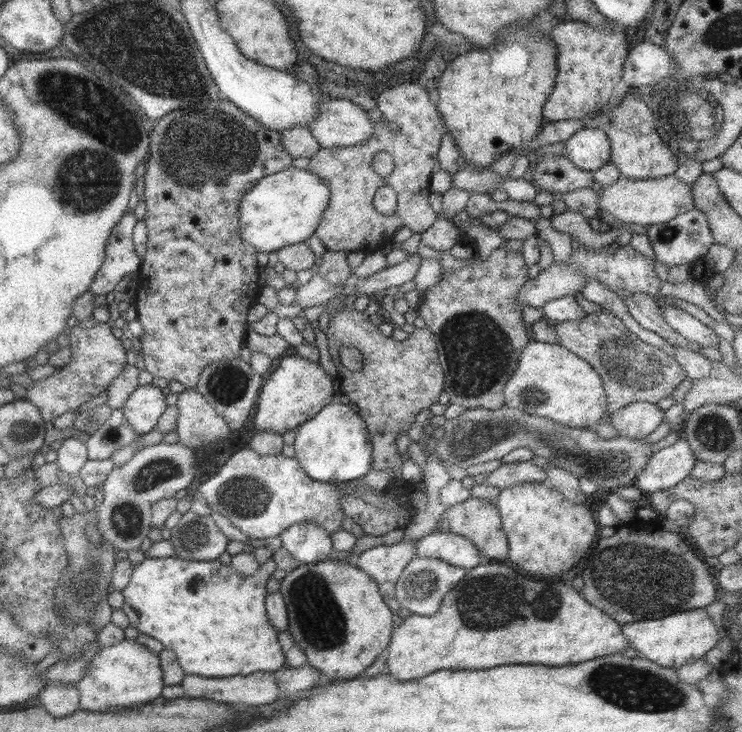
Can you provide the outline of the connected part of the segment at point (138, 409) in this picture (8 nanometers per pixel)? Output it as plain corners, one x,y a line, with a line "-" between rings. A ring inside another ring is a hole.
151,382
147,385
138,385
128,397
122,412
139,435
156,429
161,415
168,407
166,396
160,387

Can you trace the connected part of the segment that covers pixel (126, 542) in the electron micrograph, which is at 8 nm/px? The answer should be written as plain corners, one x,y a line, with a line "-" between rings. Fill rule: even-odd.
180,441
143,446
124,466
116,466
103,484
104,500
97,508
100,534
117,551
138,550
153,526
152,505
188,488
194,476
196,458
189,446

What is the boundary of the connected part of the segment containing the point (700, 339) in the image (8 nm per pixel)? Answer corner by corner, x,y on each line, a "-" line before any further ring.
666,304
662,307
666,322
690,342
697,342
701,347
716,347
721,340
713,327
704,325
684,309

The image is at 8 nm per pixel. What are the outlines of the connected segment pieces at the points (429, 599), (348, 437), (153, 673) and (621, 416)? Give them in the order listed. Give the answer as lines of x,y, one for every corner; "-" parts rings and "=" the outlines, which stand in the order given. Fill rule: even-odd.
414,557
402,571
395,588
395,599
401,608
419,616
436,614
449,590
452,590
466,576
467,570
454,566
441,558
=
348,401
324,406
314,418
303,422
295,432
295,457
305,473
320,482
347,483
372,470
373,444
365,420
354,412
=
124,640
109,647
102,647
86,667
86,674
77,682
84,710
108,710
116,707
132,707
160,697
165,682
159,654
152,652
137,640
=
636,401
614,412
608,419
619,435
640,440
650,436
662,424
664,412
657,403

